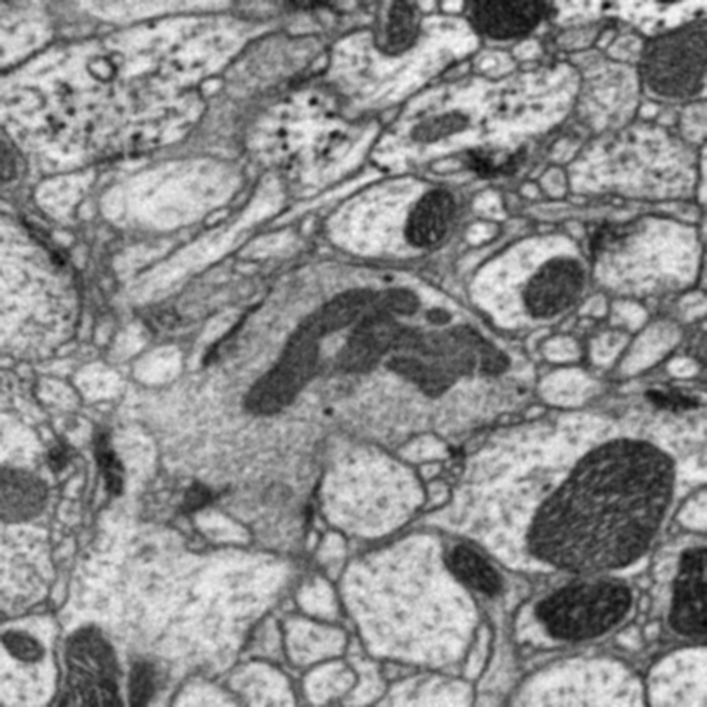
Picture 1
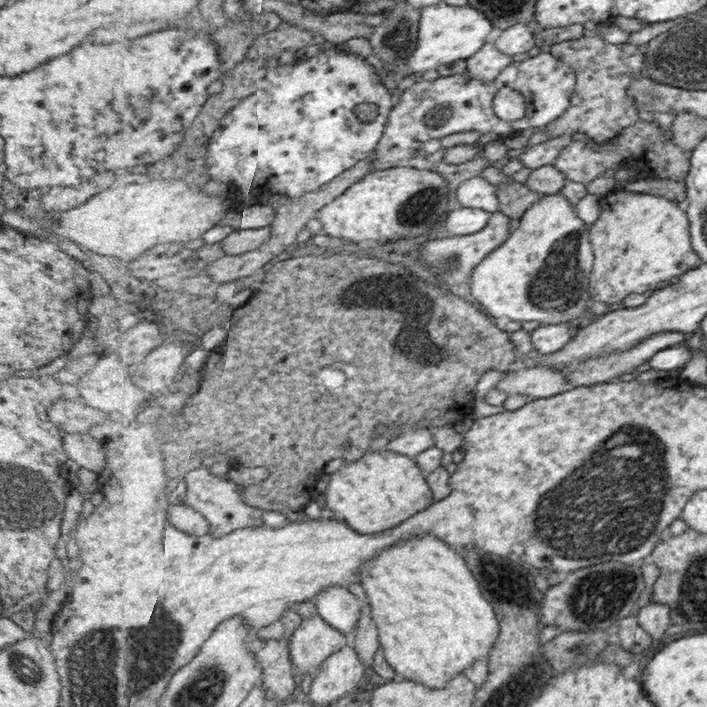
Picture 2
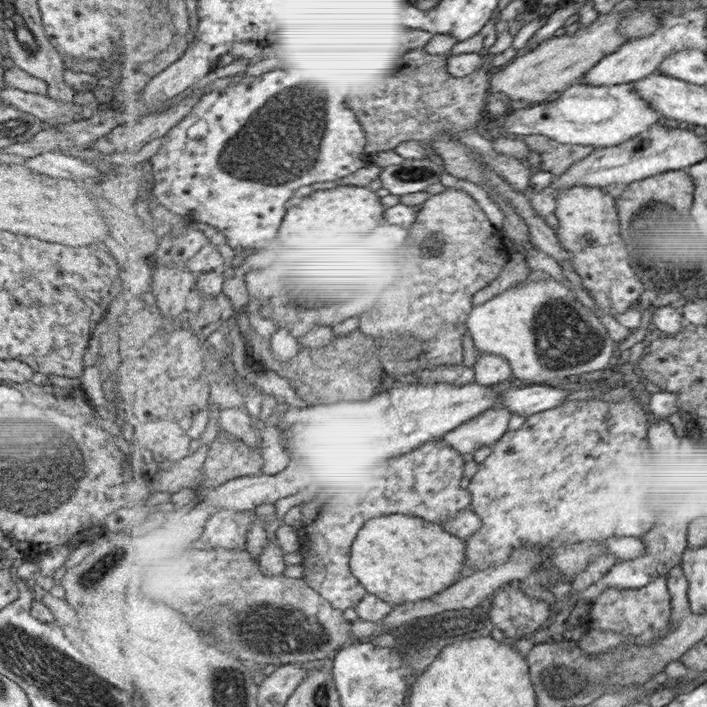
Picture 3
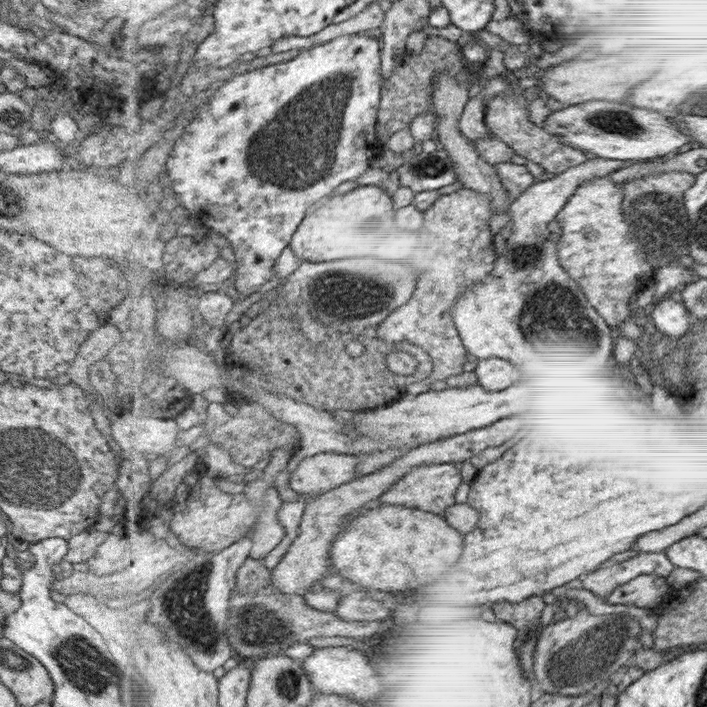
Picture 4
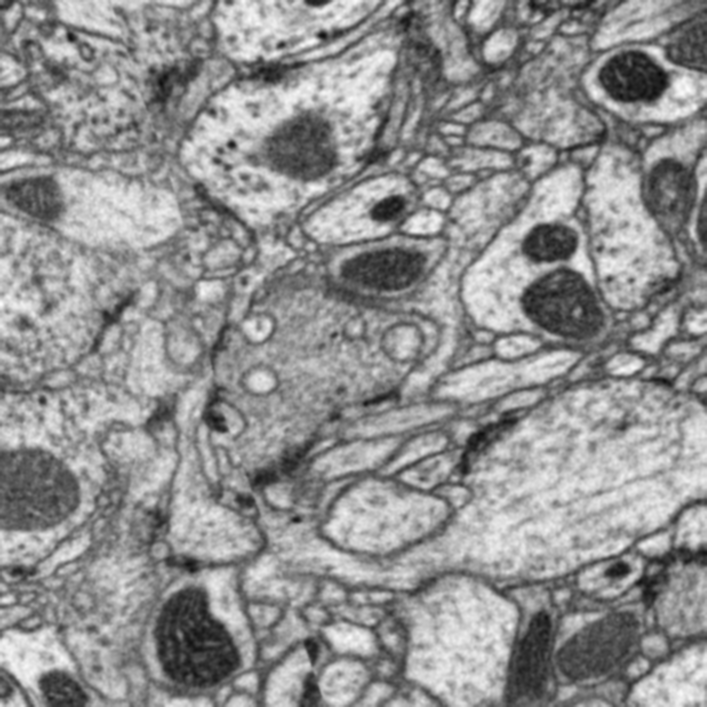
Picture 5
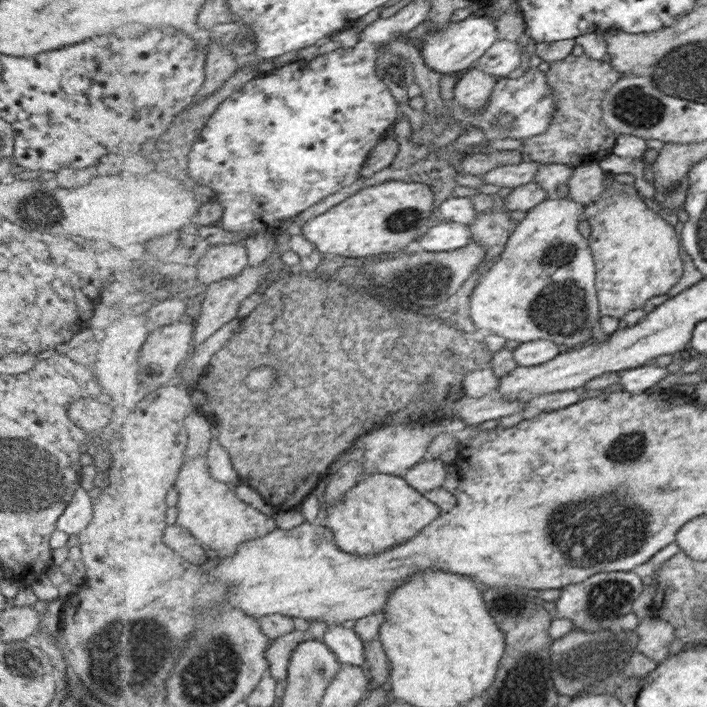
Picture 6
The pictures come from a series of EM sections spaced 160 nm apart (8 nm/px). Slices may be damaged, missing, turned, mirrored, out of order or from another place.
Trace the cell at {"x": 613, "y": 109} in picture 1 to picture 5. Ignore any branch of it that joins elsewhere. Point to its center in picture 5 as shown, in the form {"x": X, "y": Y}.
{"x": 549, "y": 114}

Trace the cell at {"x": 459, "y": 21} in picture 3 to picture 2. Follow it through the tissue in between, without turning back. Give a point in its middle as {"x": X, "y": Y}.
{"x": 448, "y": 33}

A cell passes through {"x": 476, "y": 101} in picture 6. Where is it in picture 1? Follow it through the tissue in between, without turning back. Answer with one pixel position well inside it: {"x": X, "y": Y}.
{"x": 496, "y": 63}

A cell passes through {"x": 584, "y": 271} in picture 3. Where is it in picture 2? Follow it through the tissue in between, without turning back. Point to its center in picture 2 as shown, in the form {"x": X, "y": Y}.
{"x": 641, "y": 239}

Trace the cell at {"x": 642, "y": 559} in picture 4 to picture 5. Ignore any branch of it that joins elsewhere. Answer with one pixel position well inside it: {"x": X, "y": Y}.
{"x": 609, "y": 580}

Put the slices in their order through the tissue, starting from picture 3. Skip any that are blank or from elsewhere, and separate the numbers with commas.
3, 4, 5, 6, 2, 1

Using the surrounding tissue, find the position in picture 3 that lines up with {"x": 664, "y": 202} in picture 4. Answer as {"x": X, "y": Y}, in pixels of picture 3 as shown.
{"x": 672, "y": 204}

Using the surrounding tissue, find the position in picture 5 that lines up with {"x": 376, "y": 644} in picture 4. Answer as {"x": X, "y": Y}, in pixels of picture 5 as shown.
{"x": 389, "y": 620}

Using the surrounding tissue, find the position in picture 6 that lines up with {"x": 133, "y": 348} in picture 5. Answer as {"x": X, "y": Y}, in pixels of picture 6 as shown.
{"x": 118, "y": 333}

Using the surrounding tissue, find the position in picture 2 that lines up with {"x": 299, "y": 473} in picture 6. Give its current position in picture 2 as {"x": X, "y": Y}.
{"x": 301, "y": 460}

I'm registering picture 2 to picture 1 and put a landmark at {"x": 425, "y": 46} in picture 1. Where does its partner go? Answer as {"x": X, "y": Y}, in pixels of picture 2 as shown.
{"x": 427, "y": 33}

